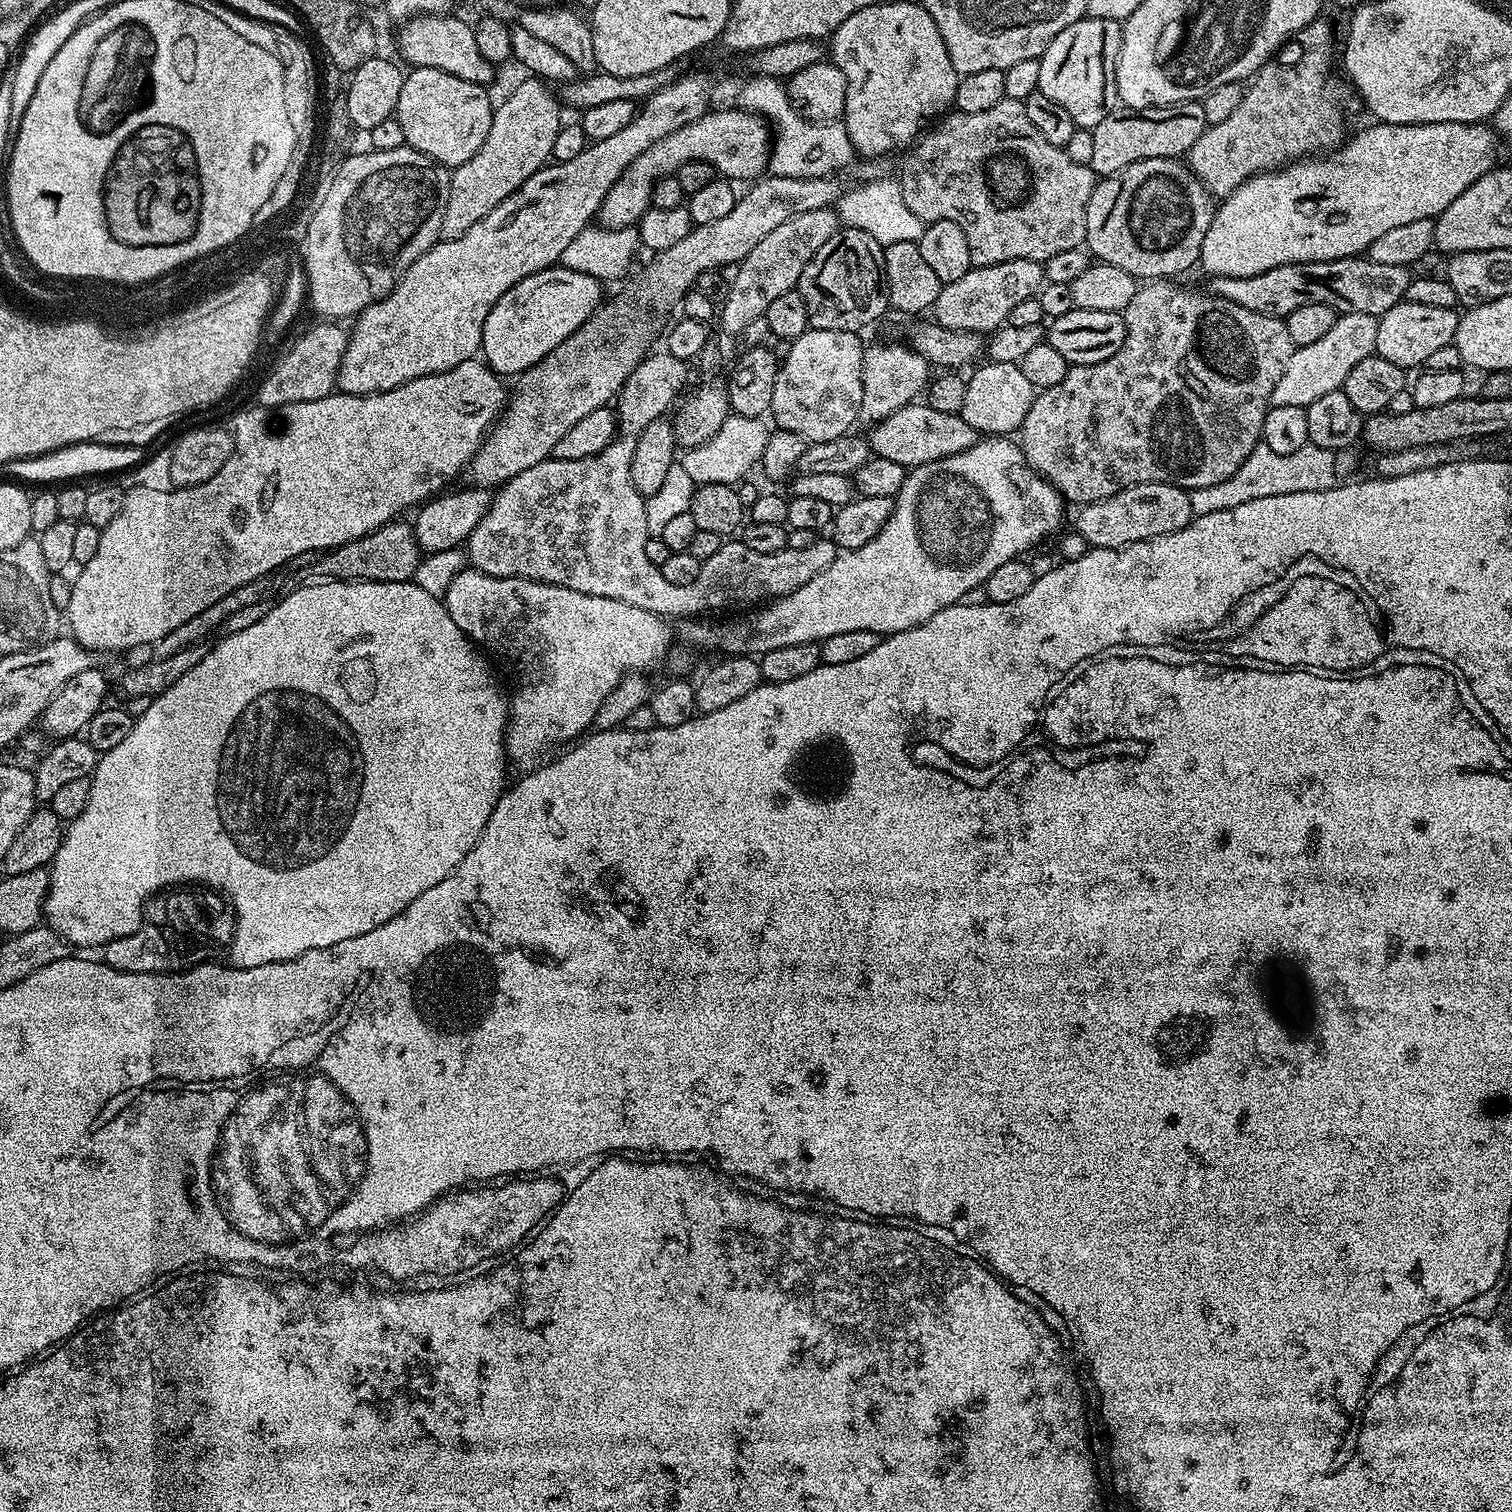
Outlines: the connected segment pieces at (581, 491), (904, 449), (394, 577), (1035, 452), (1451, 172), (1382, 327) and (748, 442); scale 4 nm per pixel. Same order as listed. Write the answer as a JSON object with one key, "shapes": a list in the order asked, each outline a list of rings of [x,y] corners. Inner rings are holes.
{"shapes":[[[[660,350],[657,356],[652,355],[645,355],[630,378],[626,378],[620,387],[614,404],[618,417],[618,435],[597,456],[577,460],[549,458],[538,462],[538,466],[530,466],[530,470],[522,470],[522,474],[510,478],[495,489],[492,504],[466,541],[471,567],[498,578],[537,580],[543,584],[578,590],[578,594],[594,594],[630,602],[630,606],[650,610],[655,616],[700,618],[712,614],[708,612],[720,612],[723,608],[740,608],[743,604],[760,606],[765,602],[775,602],[781,596],[798,590],[798,586],[806,586],[814,574],[836,560],[838,549],[836,541],[831,538],[817,539],[802,550],[786,547],[774,554],[758,554],[758,550],[750,550],[743,539],[732,538],[721,543],[718,554],[713,554],[701,563],[698,578],[690,586],[674,586],[662,578],[662,570],[654,566],[650,558],[646,558],[646,542],[650,535],[646,524],[645,497],[640,495],[630,478],[630,466],[636,449],[636,438],[642,434],[642,430],[646,430],[650,422],[668,412],[666,410],[678,392],[685,391],[683,388],[688,380],[689,365],[666,350]]],[[[913,402],[902,410],[894,410],[894,414],[878,421],[871,432],[871,451],[882,458],[890,458],[890,462],[898,462],[905,470],[917,468],[926,462],[938,462],[938,458],[950,458],[950,454],[962,454],[962,450],[970,450],[978,439],[978,433],[966,426],[959,414],[942,414],[942,410],[934,410],[927,402]]],[[[397,518],[391,524],[384,524],[378,530],[358,538],[354,542],[346,542],[342,546],[325,551],[319,558],[313,559],[310,569],[316,578],[331,578],[333,580],[377,580],[378,582],[408,582],[416,575],[422,553],[420,543],[416,540],[416,529],[411,523],[403,524],[403,519]]],[[[1168,278],[1141,283],[1134,298],[1130,298],[1130,306],[1124,309],[1122,315],[1128,333],[1126,342],[1122,342],[1122,346],[1114,355],[1102,362],[1069,367],[1066,378],[1062,378],[1058,386],[1037,391],[1030,406],[1030,414],[1026,414],[1018,433],[1018,443],[1024,451],[1026,462],[1045,480],[1052,481],[1071,503],[1072,500],[1076,503],[1076,506],[1110,498],[1111,495],[1136,484],[1176,484],[1179,488],[1191,490],[1226,482],[1226,478],[1235,474],[1238,466],[1242,466],[1242,462],[1250,458],[1256,445],[1261,443],[1262,426],[1272,402],[1274,386],[1278,386],[1278,378],[1282,378],[1286,366],[1290,366],[1294,345],[1283,319],[1246,310],[1246,306],[1238,306],[1238,302],[1213,296],[1207,290],[1199,292],[1196,288],[1183,288],[1180,282],[1173,282]]],[[[1372,122],[1369,128],[1364,128],[1356,137],[1345,139],[1340,147],[1327,153],[1323,158],[1305,158],[1295,161],[1275,172],[1260,172],[1251,176],[1238,190],[1219,201],[1218,207],[1212,213],[1210,230],[1206,230],[1206,238],[1202,238],[1202,250],[1198,261],[1199,267],[1208,271],[1209,277],[1225,276],[1226,278],[1250,278],[1254,274],[1262,274],[1266,270],[1274,270],[1274,266],[1287,264],[1305,264],[1306,262],[1322,262],[1323,260],[1337,260],[1347,256],[1359,256],[1367,253],[1368,248],[1381,234],[1395,230],[1397,226],[1407,226],[1409,222],[1430,220],[1442,214],[1462,190],[1470,190],[1482,174],[1497,167],[1496,144],[1498,136],[1487,123],[1463,124],[1462,122],[1434,122],[1433,124],[1381,124]]],[[[1403,299],[1398,306],[1390,306],[1386,314],[1379,316],[1375,355],[1405,370],[1419,369],[1427,365],[1430,354],[1455,341],[1460,317],[1461,313],[1456,308],[1418,306],[1418,302]]],[[[731,413],[719,427],[717,434],[697,447],[687,449],[680,458],[684,471],[696,486],[702,484],[731,484],[742,482],[752,468],[756,468],[764,456],[766,442],[771,436],[770,427],[763,417],[746,418]]]]}

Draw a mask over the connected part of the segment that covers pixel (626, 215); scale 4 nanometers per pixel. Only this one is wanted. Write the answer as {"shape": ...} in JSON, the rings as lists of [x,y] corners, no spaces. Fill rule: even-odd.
{"shape":[[[739,107],[709,110],[702,118],[666,134],[650,146],[614,182],[610,194],[602,202],[598,220],[606,228],[630,228],[639,225],[642,214],[647,212],[652,202],[654,186],[664,176],[675,174],[686,162],[706,160],[716,168],[721,177],[733,182],[748,180],[755,182],[769,171],[772,158],[773,133],[769,121],[763,116]]]}

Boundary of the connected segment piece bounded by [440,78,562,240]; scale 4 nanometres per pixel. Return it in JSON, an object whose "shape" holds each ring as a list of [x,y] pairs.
{"shape":[[[527,78],[504,101],[495,105],[492,121],[490,122],[490,134],[486,134],[486,142],[478,146],[478,154],[470,158],[470,162],[462,162],[458,167],[451,169],[452,181],[450,182],[450,198],[446,198],[446,214],[442,214],[441,237],[446,240],[462,238],[474,222],[482,222],[498,202],[510,198],[514,190],[526,182],[534,173],[543,168],[552,160],[554,150],[554,138],[558,138],[558,130],[562,123],[560,117],[561,101],[555,91],[551,92],[549,85],[539,78]]]}

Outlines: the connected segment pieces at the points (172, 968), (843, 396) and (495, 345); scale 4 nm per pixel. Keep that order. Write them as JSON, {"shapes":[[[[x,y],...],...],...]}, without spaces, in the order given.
{"shapes":[[[[176,886],[165,890],[149,899],[144,905],[144,917],[140,920],[138,930],[134,934],[126,934],[122,938],[113,938],[103,945],[103,963],[119,972],[167,972],[175,974],[215,961],[219,952],[229,951],[232,936],[236,933],[236,913],[232,905],[221,893],[207,886]]],[[[810,328],[804,332],[796,340],[792,341],[792,351],[788,358],[781,361],[781,366],[778,372],[778,378],[775,379],[774,384],[774,398],[772,399],[771,415],[776,418],[776,424],[779,428],[790,430],[792,433],[798,433],[808,443],[817,444],[818,442],[828,442],[833,438],[842,437],[847,435],[853,428],[855,423],[859,421],[861,400],[862,400],[862,366],[864,365],[864,344],[860,342],[861,337],[854,332],[850,331],[834,331],[822,330],[821,328]]],[[[563,266],[544,268],[541,272],[522,278],[522,282],[506,290],[506,294],[502,294],[498,302],[494,302],[490,314],[486,314],[480,346],[488,367],[501,377],[516,378],[527,368],[532,368],[540,360],[547,358],[558,345],[566,342],[566,338],[570,338],[570,334],[574,334],[589,318],[596,315],[597,308],[601,307],[605,299],[600,288],[603,287],[598,278],[590,274],[578,274],[578,270]]]]}

